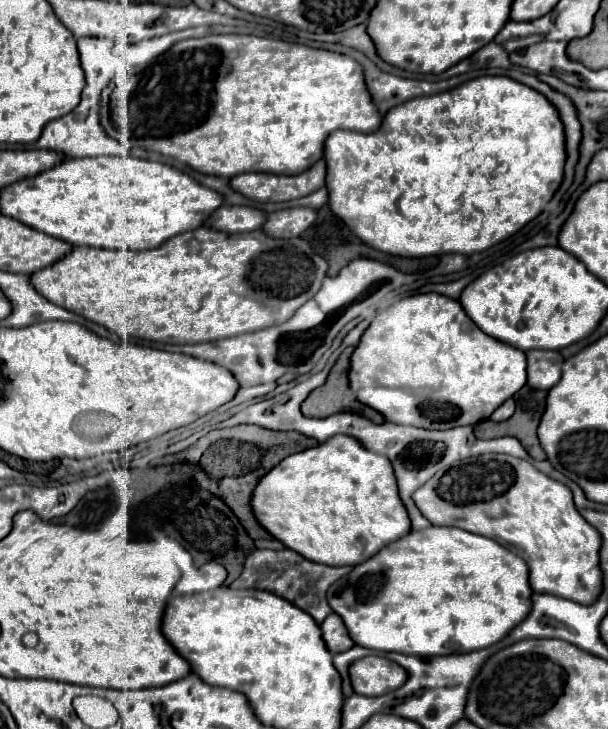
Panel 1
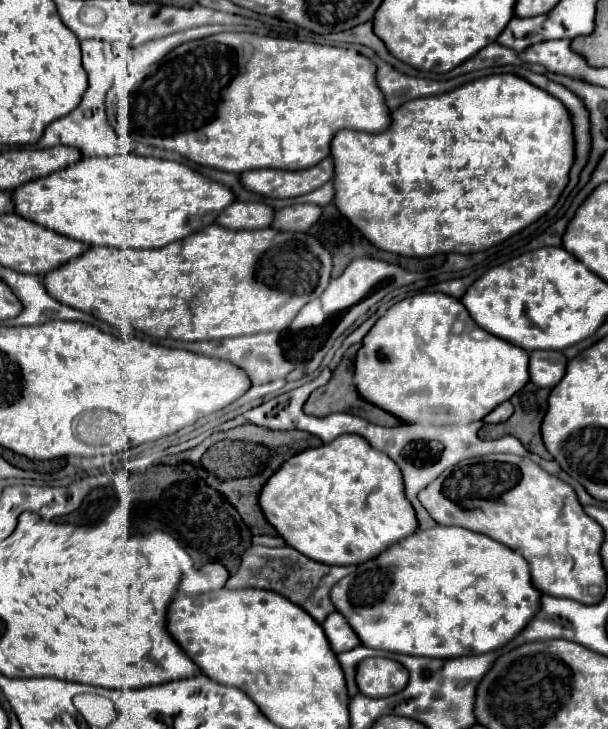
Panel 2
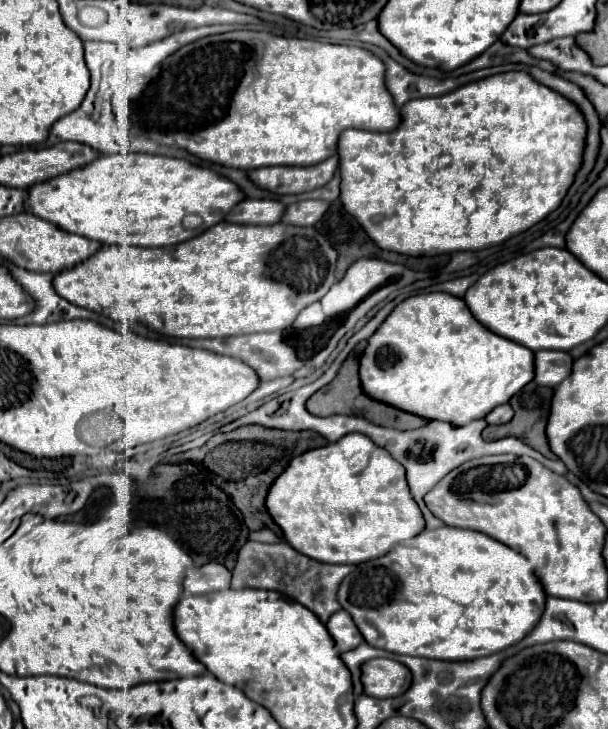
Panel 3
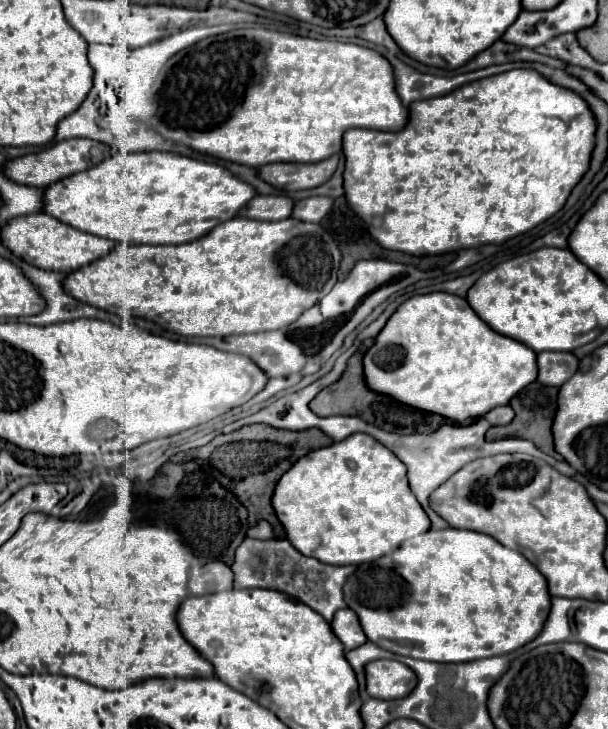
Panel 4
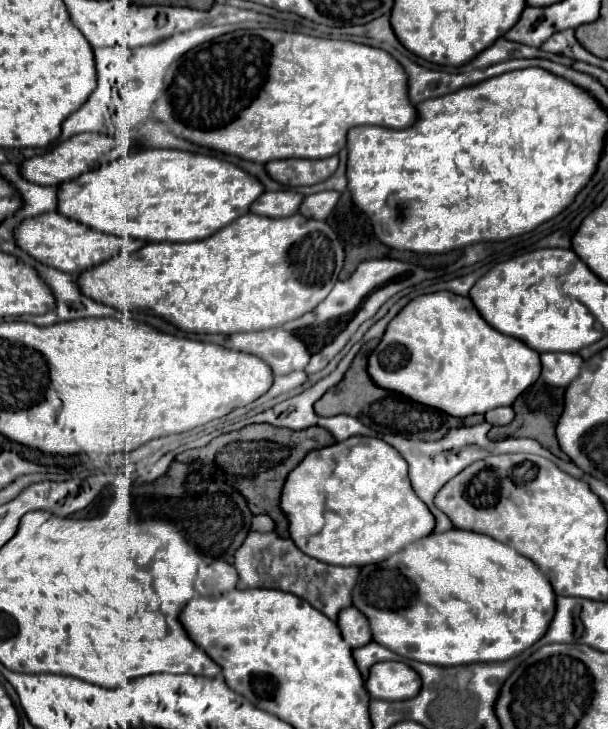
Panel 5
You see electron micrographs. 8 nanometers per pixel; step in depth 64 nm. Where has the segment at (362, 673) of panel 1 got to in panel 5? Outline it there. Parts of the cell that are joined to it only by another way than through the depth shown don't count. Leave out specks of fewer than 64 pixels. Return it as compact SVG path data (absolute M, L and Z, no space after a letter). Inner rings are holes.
M378 662L370 666L366 690L378 700L408 700L420 692L420 676L404 662Z

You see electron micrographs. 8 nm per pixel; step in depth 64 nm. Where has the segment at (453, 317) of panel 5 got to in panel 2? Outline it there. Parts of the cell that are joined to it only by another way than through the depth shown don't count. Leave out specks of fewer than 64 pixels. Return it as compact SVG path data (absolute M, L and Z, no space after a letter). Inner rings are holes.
M442 292L414 294L388 308L378 318L378 324L364 336L354 360L354 384L358 394L408 424L448 426L482 420L498 404L510 400L528 378L528 352L482 330L460 300Z

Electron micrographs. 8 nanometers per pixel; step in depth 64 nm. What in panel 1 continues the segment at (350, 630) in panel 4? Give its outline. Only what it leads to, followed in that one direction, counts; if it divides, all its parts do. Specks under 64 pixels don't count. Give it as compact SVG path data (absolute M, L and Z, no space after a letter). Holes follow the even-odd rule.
M330 614L320 624L320 630L322 630L322 638L324 638L326 648L330 650L330 654L338 654L338 652L350 650L354 646L354 642L350 640L350 636L346 632L346 626L342 624L338 614Z

